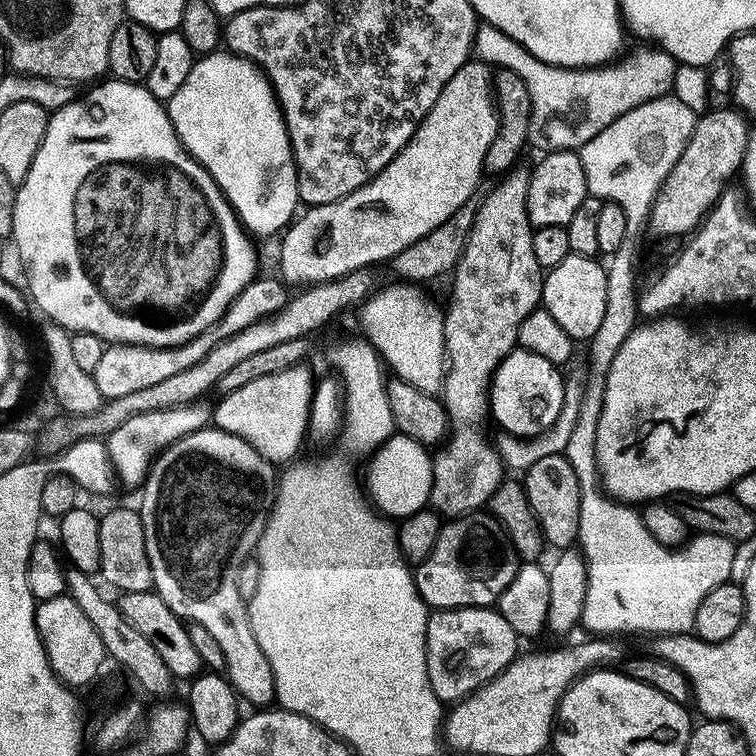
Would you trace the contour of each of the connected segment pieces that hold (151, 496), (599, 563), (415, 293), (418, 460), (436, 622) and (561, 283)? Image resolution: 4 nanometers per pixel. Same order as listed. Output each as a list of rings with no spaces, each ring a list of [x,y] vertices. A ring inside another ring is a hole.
[[[209,426],[174,442],[156,457],[142,489],[144,501],[138,504],[142,526],[146,530],[146,550],[150,554],[154,574],[152,586],[156,595],[178,614],[180,620],[201,624],[217,640],[222,654],[226,654],[228,683],[245,705],[253,704],[256,710],[271,709],[278,697],[270,658],[262,646],[258,646],[248,613],[249,601],[246,592],[244,596],[240,589],[240,560],[246,559],[248,552],[255,553],[259,549],[261,533],[248,531],[252,524],[259,525],[272,511],[278,491],[276,472],[274,465],[262,458],[254,446],[234,434]]]
[[[582,432],[580,440],[570,440],[569,448],[566,451],[570,466],[574,466],[576,481],[580,483],[580,535],[578,537],[578,548],[583,555],[585,564],[588,566],[588,589],[586,590],[586,602],[584,603],[583,627],[585,629],[588,627],[592,631],[591,635],[596,638],[620,638],[616,636],[624,636],[627,632],[649,632],[649,637],[652,638],[683,636],[691,633],[696,626],[698,606],[702,606],[702,602],[706,602],[706,594],[718,590],[718,586],[729,583],[733,579],[732,571],[736,568],[737,541],[730,540],[727,536],[719,534],[700,534],[697,535],[700,536],[697,540],[696,537],[689,539],[688,543],[679,550],[662,546],[662,542],[658,542],[654,538],[654,534],[650,534],[650,530],[646,530],[644,517],[635,507],[611,499],[608,493],[604,491],[600,478],[600,463],[596,453],[597,446],[598,432]]]
[[[397,284],[388,290],[381,289],[378,293],[375,293],[361,309],[362,312],[362,324],[365,330],[368,332],[368,342],[372,345],[373,348],[381,355],[381,359],[385,362],[385,365],[395,373],[393,375],[399,379],[404,380],[408,384],[414,386],[416,389],[422,390],[424,393],[430,393],[432,395],[439,395],[443,391],[444,379],[447,376],[447,352],[445,350],[445,326],[444,326],[444,317],[443,313],[436,314],[435,310],[428,304],[425,296],[422,294],[421,287],[418,287],[414,284]]]
[[[396,434],[371,457],[371,460],[366,492],[377,513],[393,521],[403,522],[429,507],[434,486],[434,456],[429,449],[414,442],[414,438]]]
[[[492,608],[437,611],[428,621],[428,673],[434,694],[445,706],[455,706],[484,688],[517,659],[516,631]]]
[[[568,256],[558,267],[551,269],[545,277],[543,309],[564,328],[576,342],[587,341],[595,335],[595,328],[604,317],[604,307],[608,303],[607,269],[597,259],[587,256]]]

